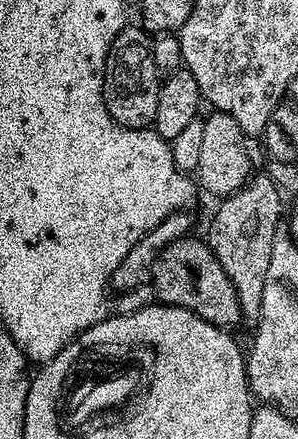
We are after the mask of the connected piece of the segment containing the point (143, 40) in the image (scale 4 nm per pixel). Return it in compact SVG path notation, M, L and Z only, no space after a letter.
M136 24L125 25L118 36L114 36L106 56L104 103L110 116L119 126L125 126L128 130L151 127L156 121L161 81L162 75L154 64L152 38L148 31Z

